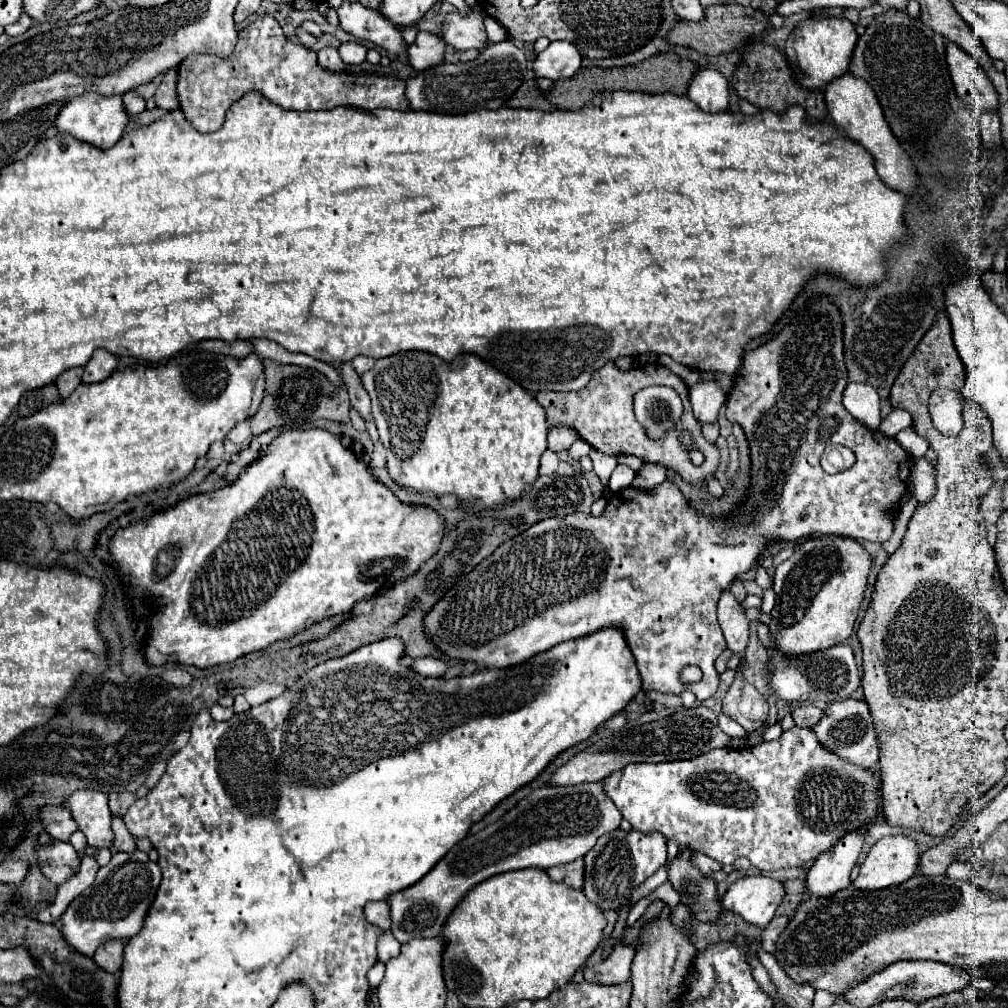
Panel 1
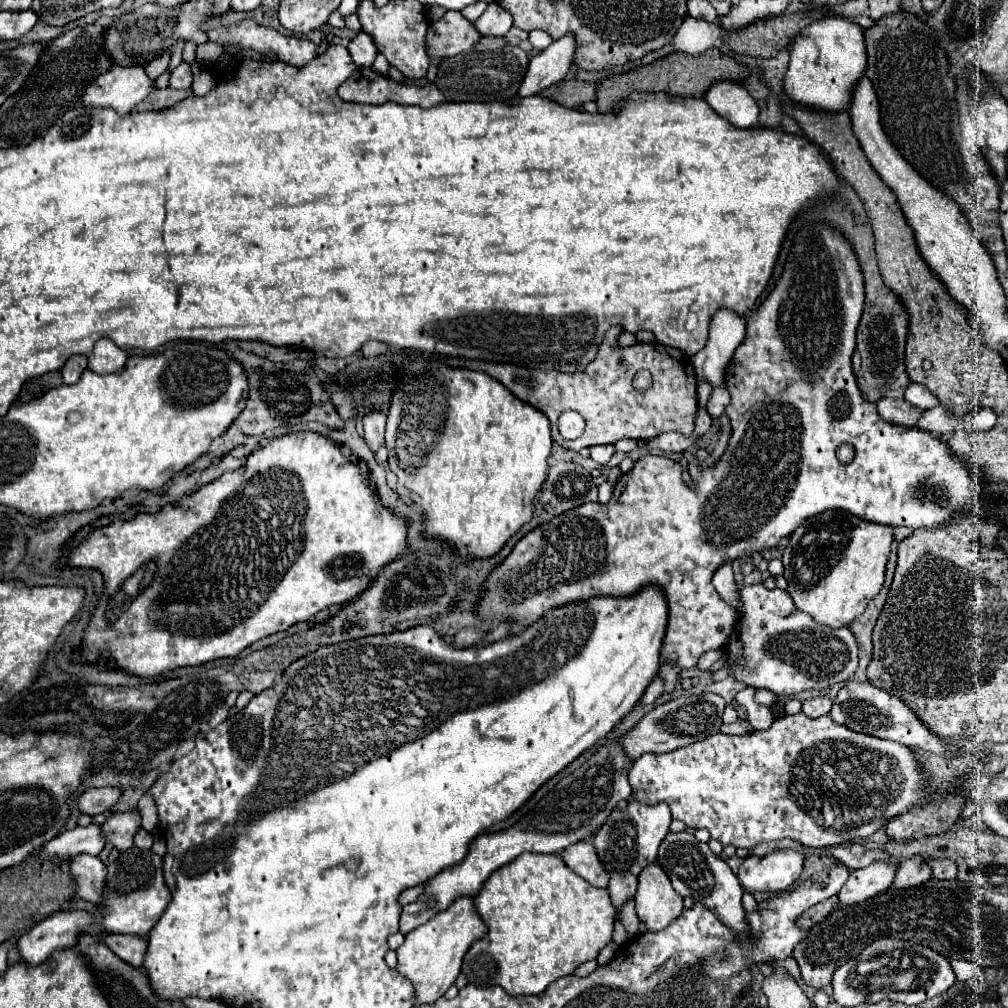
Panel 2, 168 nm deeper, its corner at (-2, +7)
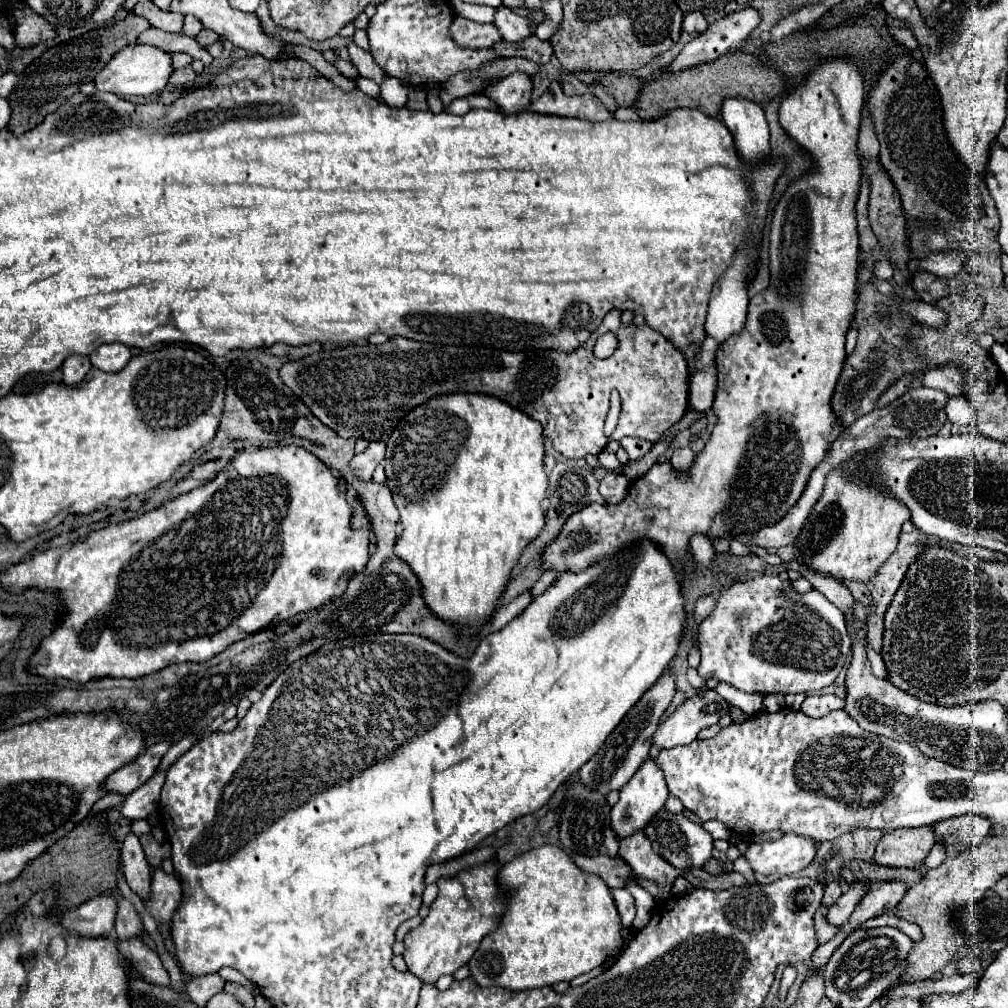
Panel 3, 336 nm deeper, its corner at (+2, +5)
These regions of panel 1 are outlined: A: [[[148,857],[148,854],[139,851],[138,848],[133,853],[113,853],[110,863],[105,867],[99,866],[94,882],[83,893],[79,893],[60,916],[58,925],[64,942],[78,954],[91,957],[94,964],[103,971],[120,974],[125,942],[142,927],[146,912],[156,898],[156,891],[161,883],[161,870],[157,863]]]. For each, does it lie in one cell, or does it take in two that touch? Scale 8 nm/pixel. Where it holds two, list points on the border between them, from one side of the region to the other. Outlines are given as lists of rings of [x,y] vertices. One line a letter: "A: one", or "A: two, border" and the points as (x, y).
A: two, border (125, 941), (121, 939), (107, 940), (91, 957)

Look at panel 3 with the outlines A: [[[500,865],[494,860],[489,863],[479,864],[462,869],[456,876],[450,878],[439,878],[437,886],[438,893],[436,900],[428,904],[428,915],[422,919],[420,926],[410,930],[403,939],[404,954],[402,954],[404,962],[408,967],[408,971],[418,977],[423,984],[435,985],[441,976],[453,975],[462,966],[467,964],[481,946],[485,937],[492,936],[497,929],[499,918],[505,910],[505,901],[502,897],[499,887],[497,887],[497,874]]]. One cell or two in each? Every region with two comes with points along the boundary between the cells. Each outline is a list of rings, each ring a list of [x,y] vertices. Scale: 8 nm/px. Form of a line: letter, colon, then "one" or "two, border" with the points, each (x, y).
A: one

